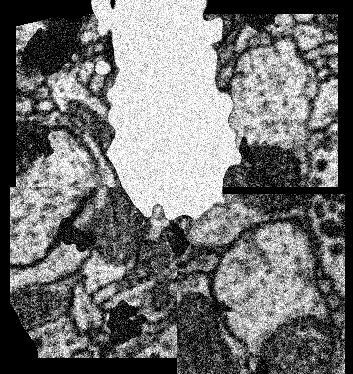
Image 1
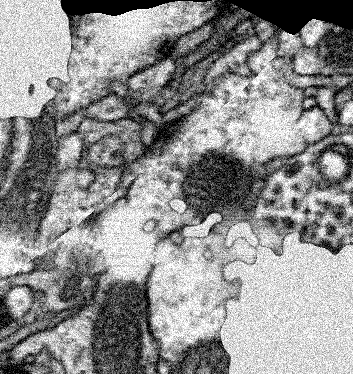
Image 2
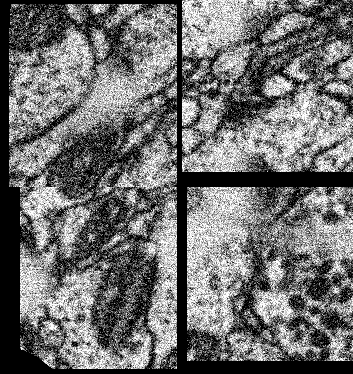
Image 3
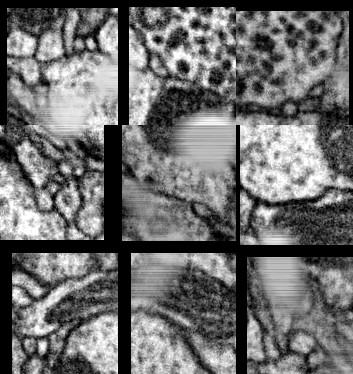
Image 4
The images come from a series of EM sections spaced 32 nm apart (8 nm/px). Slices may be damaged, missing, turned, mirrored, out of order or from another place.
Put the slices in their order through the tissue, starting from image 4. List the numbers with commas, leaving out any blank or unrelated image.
4, 1, 2, 3

